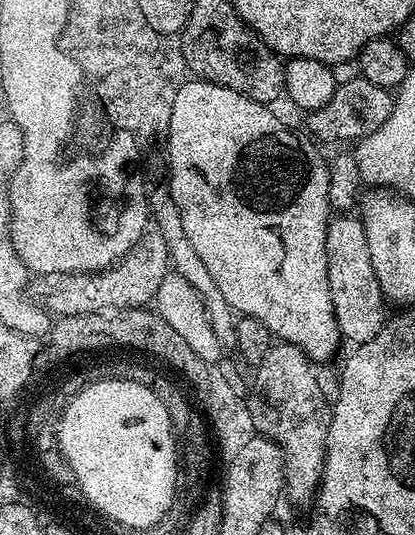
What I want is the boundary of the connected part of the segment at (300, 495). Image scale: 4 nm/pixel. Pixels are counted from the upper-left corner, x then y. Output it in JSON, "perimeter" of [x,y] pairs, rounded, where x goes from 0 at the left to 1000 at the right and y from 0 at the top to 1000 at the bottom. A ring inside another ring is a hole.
{"perimeter":[[[670,649],[651,658],[648,673],[631,688],[631,720],[639,729],[665,736],[663,757],[646,766],[655,778],[643,785],[648,806],[639,819],[658,822],[680,843],[684,867],[684,925],[708,940],[754,942],[766,923],[766,901],[776,897],[776,879],[786,860],[786,811],[795,800],[800,766],[790,746],[776,740],[776,723],[766,718],[766,701],[757,695],[759,680],[747,677],[720,650]]]}

